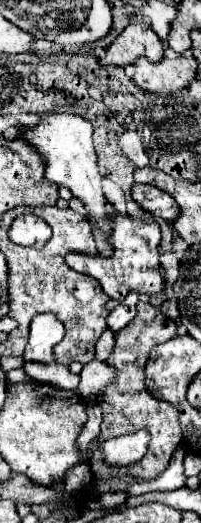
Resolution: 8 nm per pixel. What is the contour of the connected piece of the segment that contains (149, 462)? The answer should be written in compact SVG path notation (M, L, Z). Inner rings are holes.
M144 300L138 302L136 318L124 330L116 332L116 346L114 346L110 358L106 360L106 364L116 370L116 380L108 388L102 388L100 396L98 396L98 406L102 408L103 416L102 424L100 424L102 432L100 432L98 448L94 450L94 456L92 456L92 462L90 462L92 474L96 478L104 480L104 476L110 476L108 474L110 468L102 462L102 450L100 450L100 444L104 440L108 440L108 438L116 438L120 434L136 432L140 428L150 432L152 440L150 440L150 446L148 446L148 454L142 458L142 462L136 462L132 466L122 468L122 474L134 476L138 480L152 480L152 478L160 476L166 470L174 450L182 442L176 408L168 406L168 402L160 402L158 398L152 398L148 394L148 390L144 390L144 366L146 366L150 350L156 344L168 342L168 340L172 340L176 336L178 336L176 334L176 322L170 320L168 316L164 316L150 302L144 302Z

